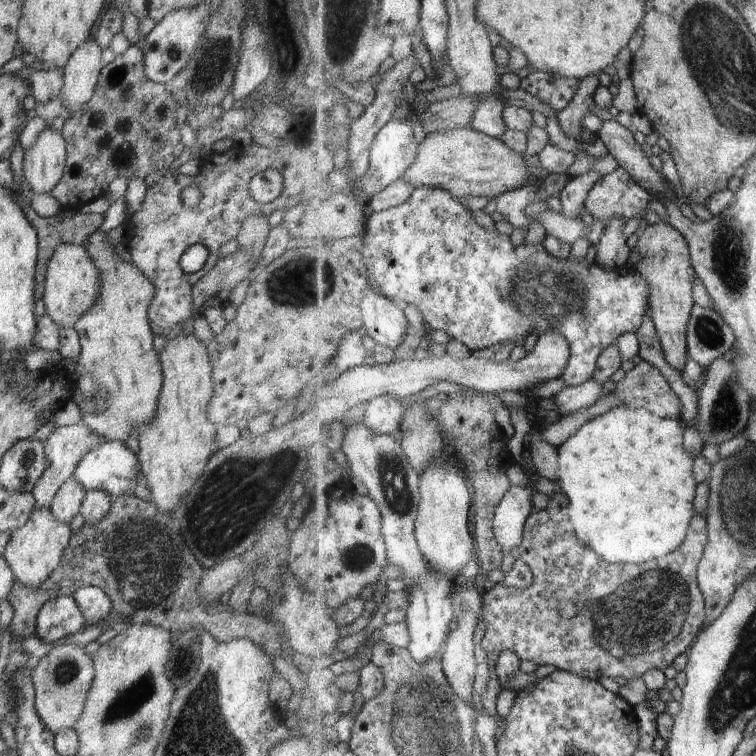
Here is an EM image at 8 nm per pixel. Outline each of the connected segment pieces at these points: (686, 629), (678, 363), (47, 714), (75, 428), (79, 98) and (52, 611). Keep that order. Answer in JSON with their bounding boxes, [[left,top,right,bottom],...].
[[478,494,709,736],[631,221,699,373],[33,641,95,735],[31,420,106,509],[62,37,102,114],[34,595,88,643]]

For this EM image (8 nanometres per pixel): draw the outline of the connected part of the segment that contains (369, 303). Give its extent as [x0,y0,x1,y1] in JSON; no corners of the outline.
[364,289,409,351]

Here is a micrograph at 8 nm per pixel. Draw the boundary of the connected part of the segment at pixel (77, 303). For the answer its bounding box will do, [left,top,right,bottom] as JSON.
[43,243,99,328]

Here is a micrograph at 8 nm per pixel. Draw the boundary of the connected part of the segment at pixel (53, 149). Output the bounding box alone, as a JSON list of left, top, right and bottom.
[23,126,66,192]

